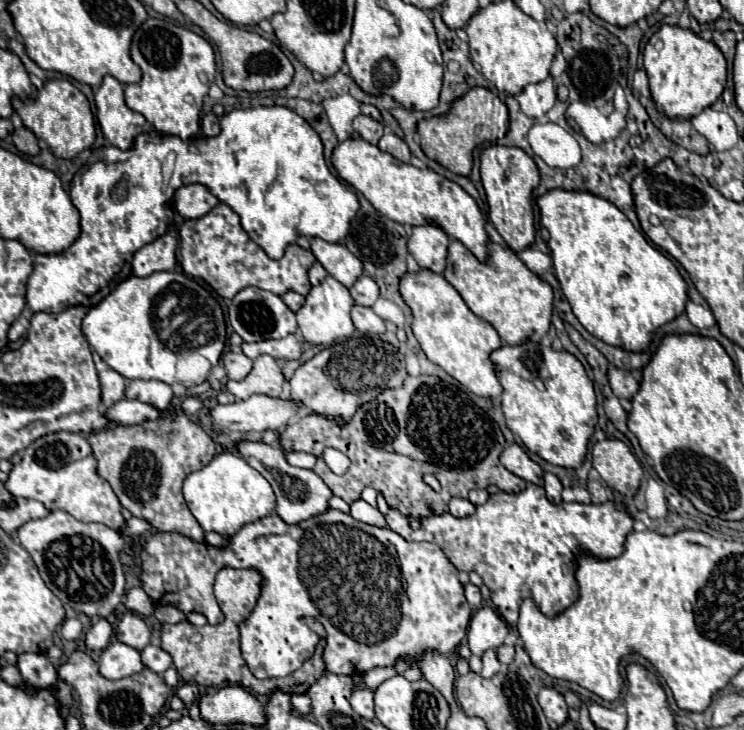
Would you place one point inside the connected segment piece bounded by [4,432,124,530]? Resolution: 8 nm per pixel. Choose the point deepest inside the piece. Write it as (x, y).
(55, 469)

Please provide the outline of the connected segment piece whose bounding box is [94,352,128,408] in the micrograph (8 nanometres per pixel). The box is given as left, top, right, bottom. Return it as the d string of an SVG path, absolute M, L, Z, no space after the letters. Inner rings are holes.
M94 352L94 364L98 368L98 376L100 376L100 384L102 384L102 402L108 408L124 398L124 390L126 390L128 380L124 376L120 376L116 370L108 368L96 352Z

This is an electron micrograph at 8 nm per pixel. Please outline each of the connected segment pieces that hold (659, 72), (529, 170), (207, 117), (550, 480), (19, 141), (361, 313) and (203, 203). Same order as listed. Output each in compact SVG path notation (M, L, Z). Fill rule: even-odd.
M660 26L644 48L644 68L650 80L650 92L658 106L670 118L692 118L714 104L726 86L726 58L722 50L708 40L702 40L688 28ZM656 40L662 40L662 50L656 50Z
M488 146L480 152L480 176L488 200L490 222L514 252L528 248L534 242L532 190L538 186L540 180L534 160L520 148Z
M214 112L204 114L202 118L202 132L206 136L218 136L220 134L220 126L218 126L218 116Z
M546 472L544 474L544 490L546 490L546 496L548 496L548 500L550 502L554 502L554 504L560 504L562 502L562 498L560 498L560 494L562 494L562 484L560 484L560 480L554 476L554 474L550 474L550 472Z
M26 126L16 128L14 134L12 134L12 138L14 138L14 146L16 146L20 152L30 154L30 156L38 154L38 150L40 150L40 148L38 148L38 138L36 138Z
M360 304L352 306L352 322L360 332L374 332L374 334L382 334L384 328L384 320L374 314L372 308L364 308Z
M188 184L176 190L174 202L176 202L176 210L184 218L200 218L218 204L218 198L212 192L208 192L204 184Z

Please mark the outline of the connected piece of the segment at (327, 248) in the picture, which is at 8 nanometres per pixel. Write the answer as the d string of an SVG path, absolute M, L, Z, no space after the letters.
M310 238L310 248L316 260L328 270L328 274L332 274L346 288L350 288L362 274L362 262L352 252L348 252L344 244L332 244L320 238Z

